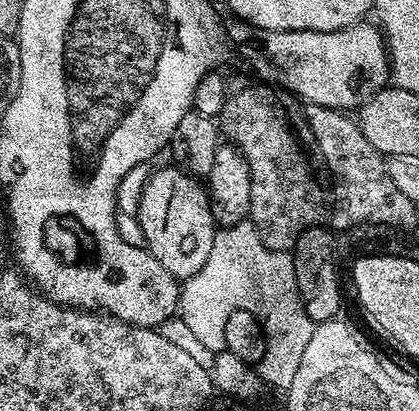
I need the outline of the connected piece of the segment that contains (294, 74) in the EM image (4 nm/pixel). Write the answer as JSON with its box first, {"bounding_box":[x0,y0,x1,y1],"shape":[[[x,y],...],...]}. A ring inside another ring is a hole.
{"bounding_box":[248,21,389,113],"shape":[[[361,21],[337,31],[261,31],[256,29],[251,34],[252,60],[249,61],[248,67],[260,78],[257,80],[291,91],[297,99],[303,99],[305,103],[322,105],[335,111],[348,113],[363,107],[364,102],[381,87],[389,86],[388,45],[384,42],[383,31],[375,22]]]}

